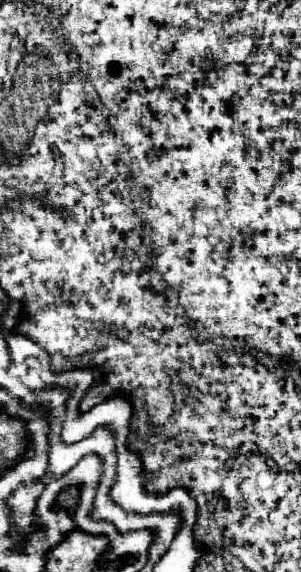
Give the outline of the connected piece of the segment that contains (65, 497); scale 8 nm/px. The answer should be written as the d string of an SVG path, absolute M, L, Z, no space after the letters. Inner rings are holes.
M72 486L72 488L66 488L64 492L60 492L54 500L54 510L68 510L68 512L76 512L78 508L78 502L80 502L80 492L78 492L78 486Z

